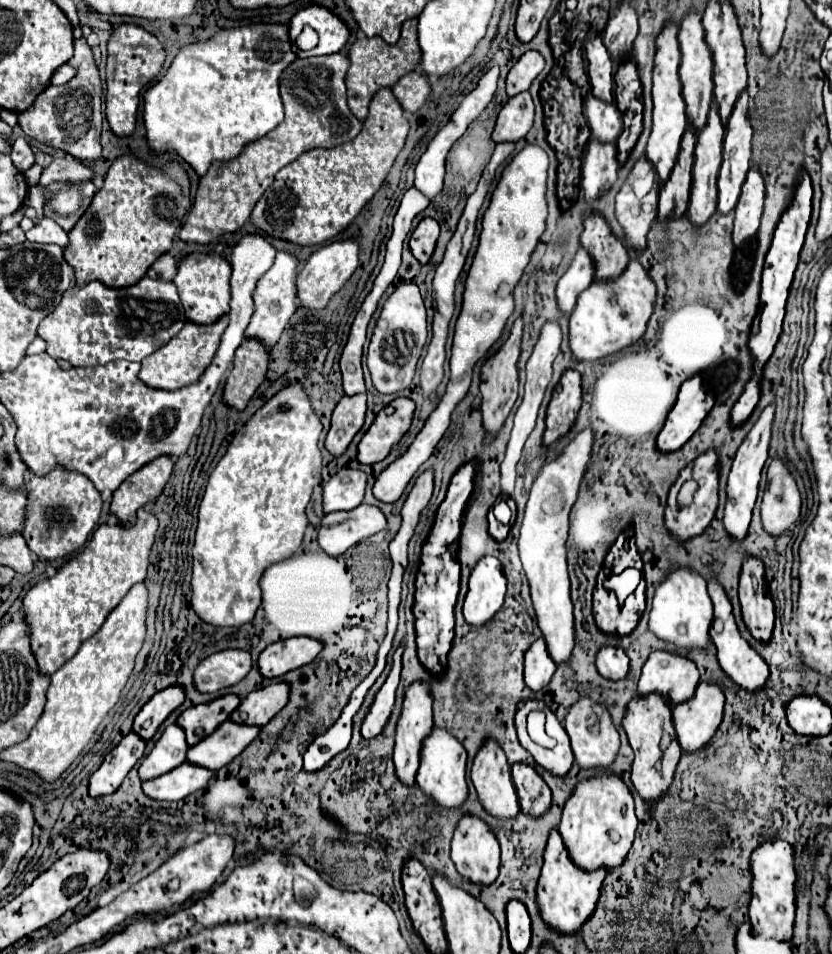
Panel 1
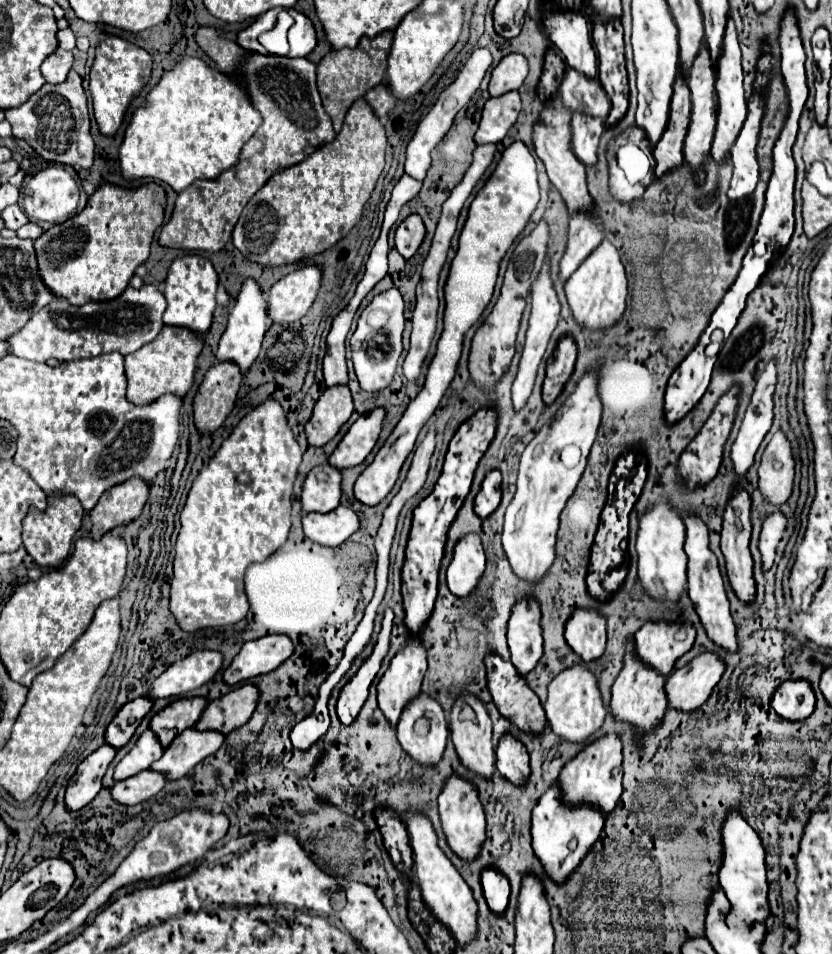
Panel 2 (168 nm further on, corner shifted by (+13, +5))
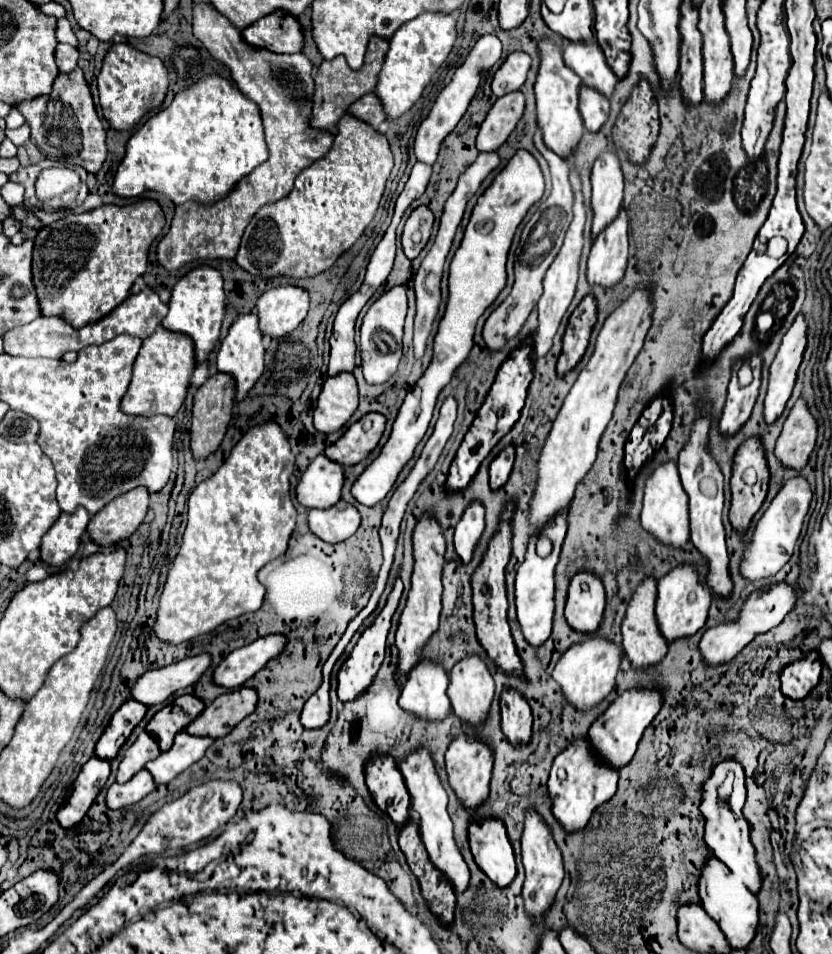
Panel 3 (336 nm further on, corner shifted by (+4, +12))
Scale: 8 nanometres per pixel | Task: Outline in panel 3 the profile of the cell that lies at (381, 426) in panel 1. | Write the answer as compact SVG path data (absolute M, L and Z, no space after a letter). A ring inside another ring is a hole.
M367 413L353 423L333 445L325 449L325 455L339 465L355 465L363 461L379 443L385 429L385 417L381 413Z

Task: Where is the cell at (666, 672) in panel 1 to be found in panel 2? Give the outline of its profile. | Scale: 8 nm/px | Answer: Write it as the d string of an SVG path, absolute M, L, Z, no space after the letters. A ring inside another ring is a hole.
M648 622L634 634L634 656L662 676L670 676L676 660L692 648L694 636L692 626Z

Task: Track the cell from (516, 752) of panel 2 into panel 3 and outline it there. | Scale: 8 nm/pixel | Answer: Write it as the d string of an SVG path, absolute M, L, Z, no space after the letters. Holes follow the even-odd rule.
M515 689L501 693L501 727L511 743L525 743L531 737L531 707Z

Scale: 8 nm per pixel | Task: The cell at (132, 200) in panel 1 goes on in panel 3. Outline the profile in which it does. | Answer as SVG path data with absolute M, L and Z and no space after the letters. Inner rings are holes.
M139 201L133 205L101 205L87 213L69 213L49 227L39 229L33 239L33 285L37 293L39 311L43 317L59 317L81 329L103 319L117 305L121 305L131 291L131 285L147 269L147 253L151 243L163 231L165 215L155 201Z

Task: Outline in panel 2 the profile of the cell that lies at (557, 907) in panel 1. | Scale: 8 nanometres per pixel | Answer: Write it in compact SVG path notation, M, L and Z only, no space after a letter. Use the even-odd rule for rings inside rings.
M550 786L548 792L538 800L532 810L532 848L536 858L540 860L546 876L562 886L568 878L578 870L582 860L588 856L592 846L600 840L600 832L604 828L604 818L594 808L568 808L560 802L558 786Z

